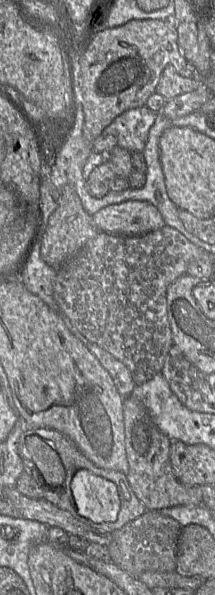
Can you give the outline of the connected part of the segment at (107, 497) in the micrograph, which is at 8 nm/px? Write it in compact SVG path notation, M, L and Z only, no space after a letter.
M78 470L71 481L78 514L94 523L115 521L120 509L116 485L89 470Z

